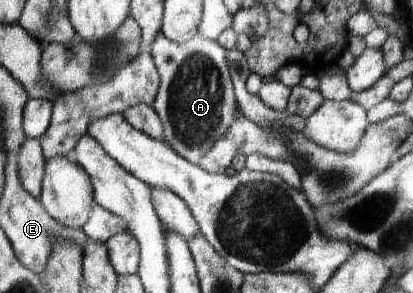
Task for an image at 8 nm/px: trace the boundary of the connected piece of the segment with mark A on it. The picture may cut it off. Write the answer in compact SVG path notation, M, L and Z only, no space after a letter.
M162 31L154 40L152 51L155 62L161 70L161 93L153 106L146 104L134 106L124 116L140 131L145 131L154 139L165 141L182 157L189 159L192 163L199 164L214 143L223 138L226 132L229 132L230 124L233 124L235 117L241 114L235 98L229 65L225 58L226 50L216 41L205 38L203 35L198 35L192 41L181 44L172 41Z

